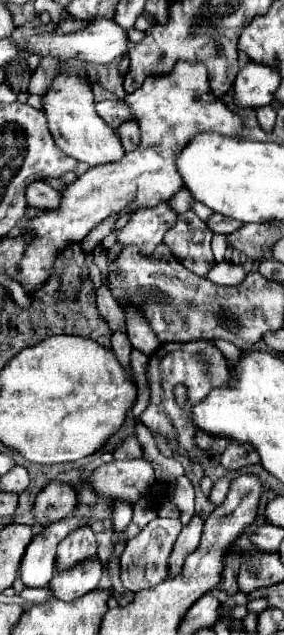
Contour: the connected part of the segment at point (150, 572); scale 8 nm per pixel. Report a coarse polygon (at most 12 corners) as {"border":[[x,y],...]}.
{"border":[[156,517],[126,541],[120,579],[128,591],[162,583],[180,519]]}

